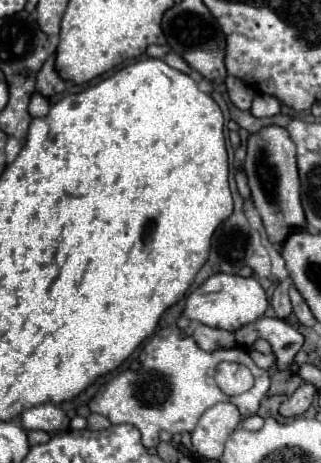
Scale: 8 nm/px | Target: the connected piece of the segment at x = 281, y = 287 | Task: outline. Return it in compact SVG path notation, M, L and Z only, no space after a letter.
M285 279L277 285L273 297L271 297L271 307L275 309L275 315L279 319L287 319L291 315L291 301L289 301L289 285L291 285L291 279Z

